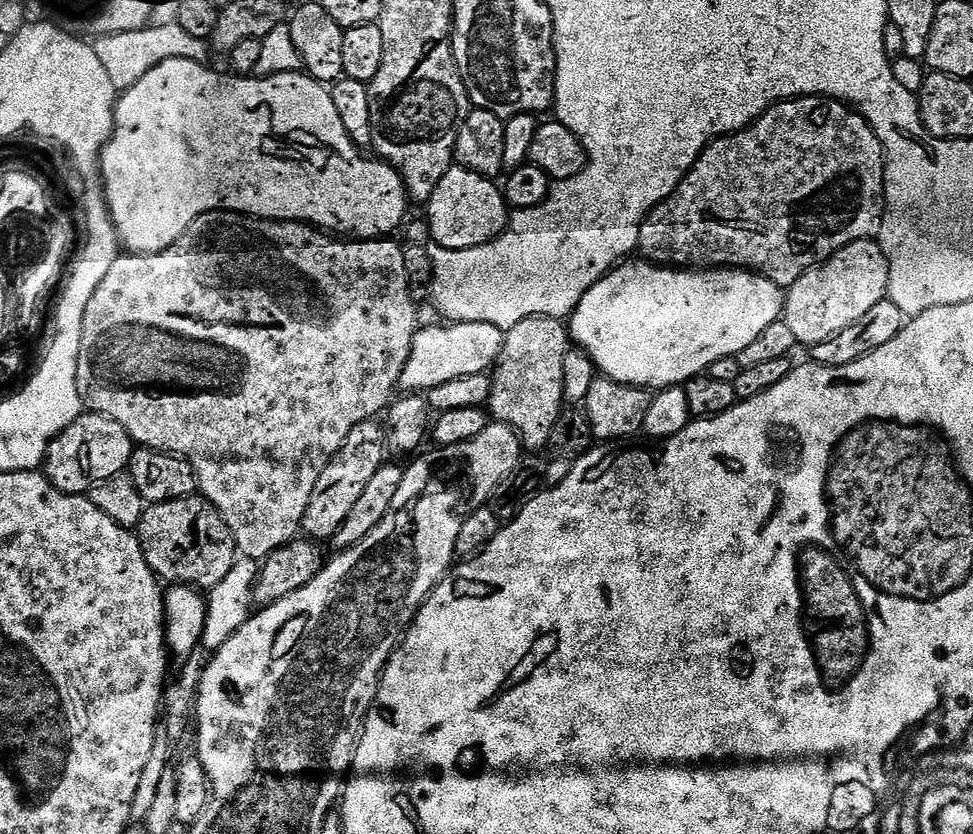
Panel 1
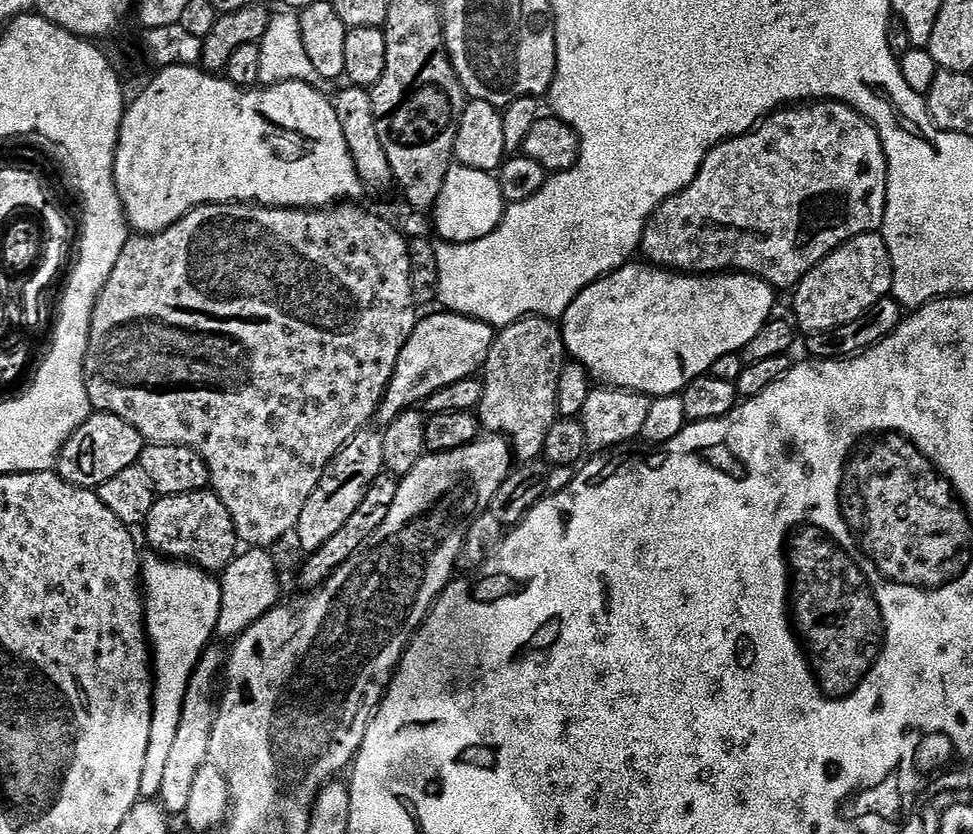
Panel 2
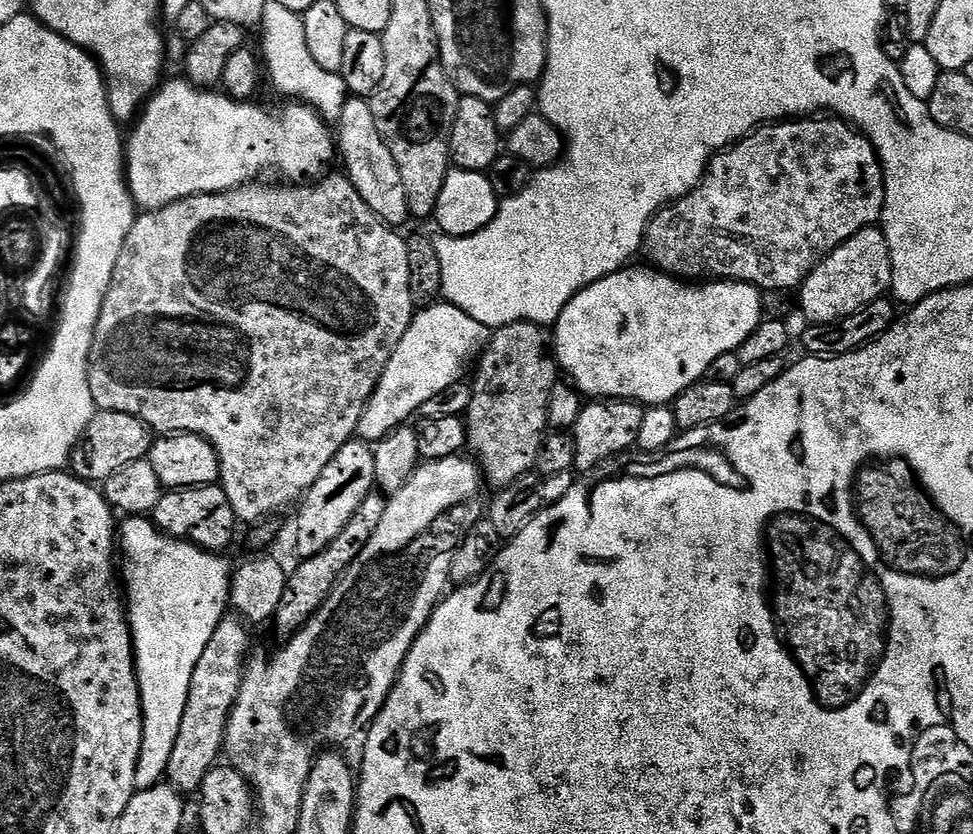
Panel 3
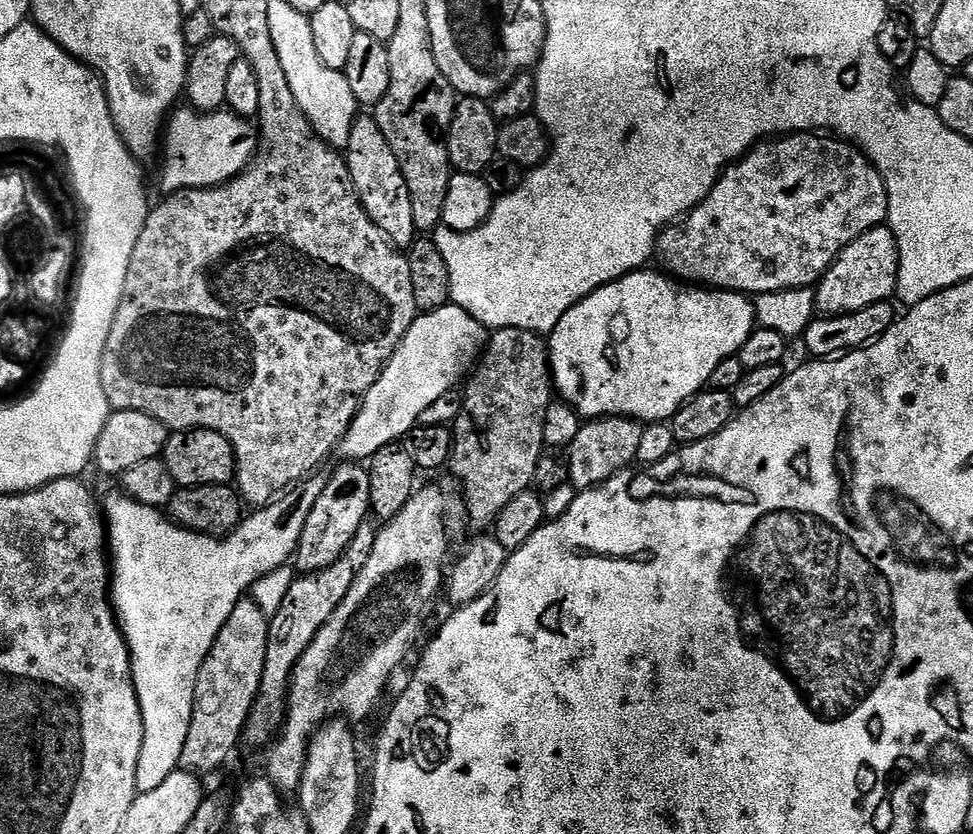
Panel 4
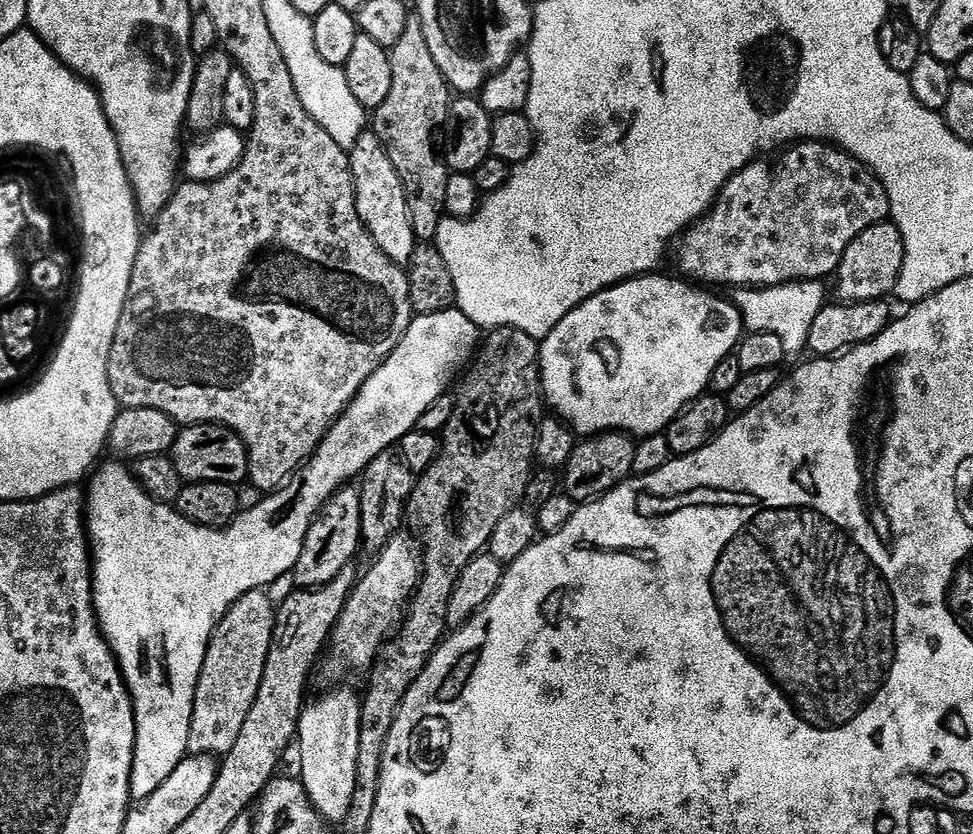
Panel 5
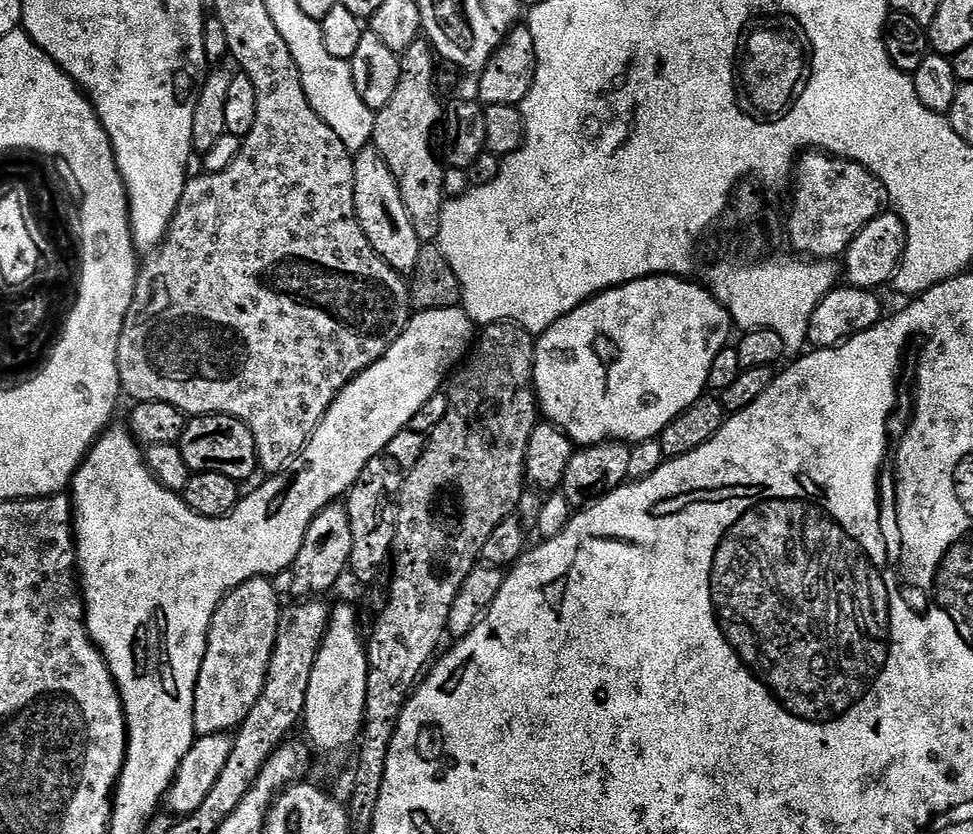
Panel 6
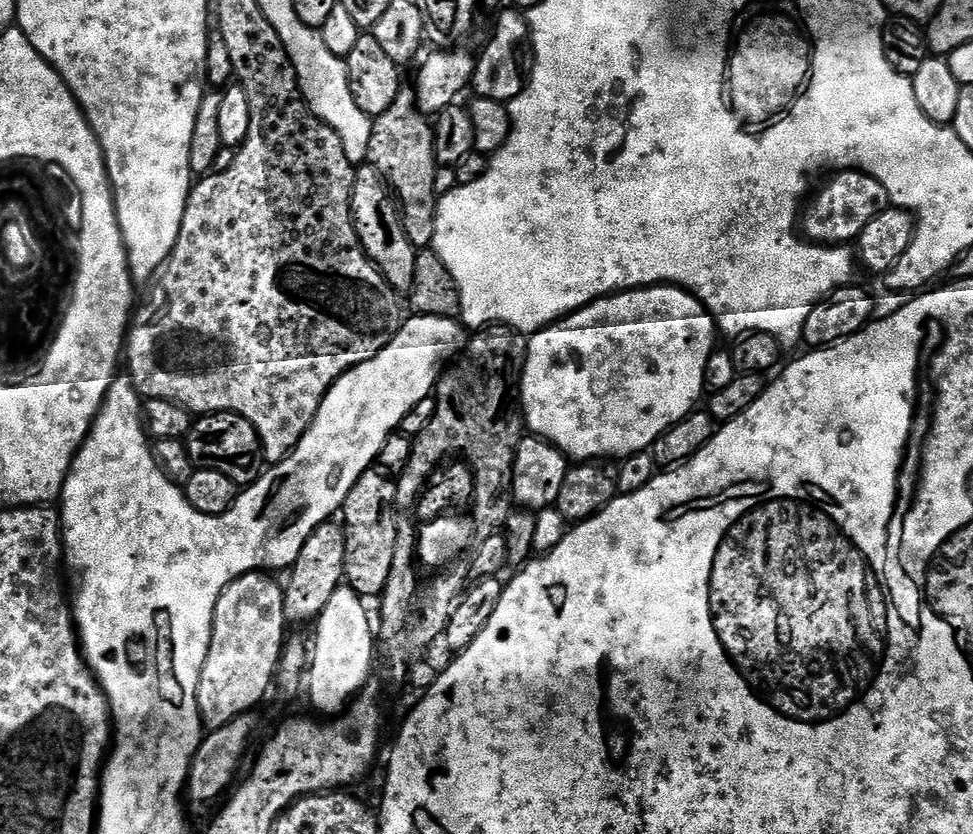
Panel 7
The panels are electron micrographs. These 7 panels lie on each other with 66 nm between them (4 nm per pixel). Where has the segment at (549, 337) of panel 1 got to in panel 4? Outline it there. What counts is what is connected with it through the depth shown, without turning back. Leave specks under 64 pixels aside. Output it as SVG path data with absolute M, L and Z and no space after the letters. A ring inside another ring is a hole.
M497 328L489 335L486 341L486 347L483 349L482 355L475 365L474 371L467 377L464 392L462 391L462 399L460 401L460 412L451 425L452 430L452 454L450 457L450 469L454 475L460 479L460 484L464 487L464 500L468 503L468 516L472 519L472 524L476 530L484 530L484 528L493 523L496 515L500 513L506 506L506 502L510 502L510 498L514 498L522 492L529 491L533 487L536 479L536 467L541 456L545 455L546 445L544 442L544 423L546 422L546 410L554 399L554 385L552 383L552 363L548 360L548 345L535 332L528 332L525 328Z

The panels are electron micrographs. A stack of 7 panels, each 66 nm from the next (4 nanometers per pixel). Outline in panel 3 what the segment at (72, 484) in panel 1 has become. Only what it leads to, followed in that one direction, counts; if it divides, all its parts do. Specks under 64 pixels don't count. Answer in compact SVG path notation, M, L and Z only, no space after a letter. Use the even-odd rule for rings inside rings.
M97 411L84 434L83 441L76 445L76 451L72 453L71 471L80 479L89 482L109 480L111 476L118 474L118 470L122 470L122 466L145 459L152 448L153 439L153 429L137 416L122 412Z

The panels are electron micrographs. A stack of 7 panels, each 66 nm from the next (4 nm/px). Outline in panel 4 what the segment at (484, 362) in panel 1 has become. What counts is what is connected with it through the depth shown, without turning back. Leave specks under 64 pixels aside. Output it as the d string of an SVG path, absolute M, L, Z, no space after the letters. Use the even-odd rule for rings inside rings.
M451 302L432 312L417 315L396 348L396 353L380 371L380 377L360 402L360 409L342 439L349 461L367 461L378 449L407 437L420 423L422 410L438 402L457 386L456 379L467 377L482 355L489 329Z

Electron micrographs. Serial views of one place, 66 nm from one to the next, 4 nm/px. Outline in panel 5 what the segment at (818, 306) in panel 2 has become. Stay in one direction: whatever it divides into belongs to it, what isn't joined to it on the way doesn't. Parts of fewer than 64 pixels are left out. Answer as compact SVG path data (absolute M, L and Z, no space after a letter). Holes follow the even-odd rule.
M885 222L862 230L862 234L858 234L858 238L854 238L850 246L846 246L846 254L842 254L842 262L836 267L835 299L857 304L863 300L882 300L891 297L896 291L898 274L902 270L903 261L904 243L896 224Z

